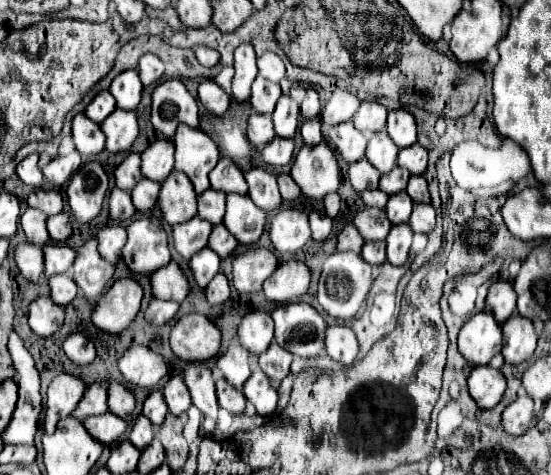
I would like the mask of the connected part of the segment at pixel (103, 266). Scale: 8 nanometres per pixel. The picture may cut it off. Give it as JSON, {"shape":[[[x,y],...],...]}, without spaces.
{"shape":[[[92,237],[82,247],[78,247],[78,255],[72,265],[72,279],[88,301],[96,301],[112,283],[114,269],[116,265],[110,265],[110,261],[102,261],[98,243]]]}

